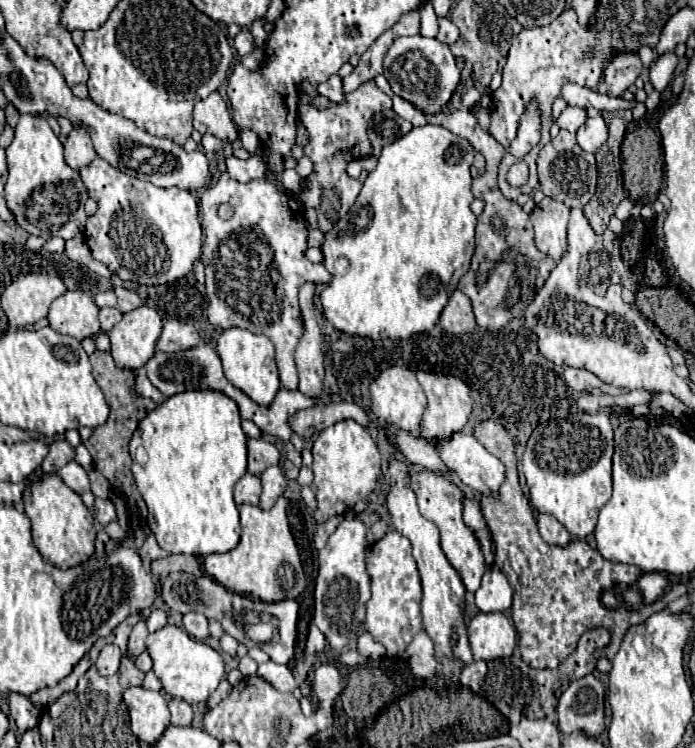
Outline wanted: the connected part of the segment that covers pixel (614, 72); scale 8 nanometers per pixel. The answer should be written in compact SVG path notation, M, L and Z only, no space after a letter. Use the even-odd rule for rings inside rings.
M617 51L603 67L603 79L599 93L609 97L621 97L629 85L635 83L643 65L635 51Z

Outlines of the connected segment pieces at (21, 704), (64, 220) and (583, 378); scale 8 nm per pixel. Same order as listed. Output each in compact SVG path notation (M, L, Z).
M9 693L9 709L11 709L9 717L21 731L27 731L39 723L41 711L31 703L29 697L21 693Z
M21 115L17 127L15 127L15 139L7 147L7 163L9 163L9 179L5 183L5 201L9 211L15 215L17 225L29 233L29 235L41 235L43 239L51 237L63 237L73 239L83 233L87 215L83 211L83 205L87 201L87 187L81 181L81 175L71 169L63 159L63 145L59 137L49 127L47 119L41 115Z
M565 367L563 379L569 387L575 391L591 391L591 389L601 389L604 394L618 395L626 392L626 389L616 388L612 385L603 383L597 375L593 375L587 369L575 369L575 367Z

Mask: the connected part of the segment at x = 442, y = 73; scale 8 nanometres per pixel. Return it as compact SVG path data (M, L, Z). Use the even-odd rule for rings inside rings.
M421 35L413 37L397 37L389 51L385 53L383 61L383 75L387 77L391 89L417 105L425 113L437 113L441 111L447 101L451 99L457 83L459 83L459 69L455 65L455 57L451 55L449 47L445 43L439 43L437 39L427 39Z

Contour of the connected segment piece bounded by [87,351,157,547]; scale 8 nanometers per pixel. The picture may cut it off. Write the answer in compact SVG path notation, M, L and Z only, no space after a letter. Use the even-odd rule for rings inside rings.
M95 351L89 359L91 359L91 365L93 365L93 377L95 377L97 385L101 387L101 391L103 391L103 395L105 395L105 401L107 401L107 405L111 407L111 413L109 413L109 419L107 419L103 425L99 425L99 427L93 429L93 435L91 435L91 439L89 439L91 445L87 445L87 449L89 449L89 453L91 453L93 461L95 461L95 469L101 471L101 473L109 479L109 483L111 483L117 491L121 491L121 493L127 497L129 511L131 511L133 541L135 541L135 545L139 547L139 545L143 545L143 539L145 539L145 533L147 533L147 531L139 525L139 517L145 515L147 509L145 509L145 501L143 501L143 497L139 495L137 485L135 485L133 475L131 475L131 457L129 457L127 445L129 445L129 439L131 439L133 431L137 429L139 421L141 421L149 411L153 411L157 405L155 405L151 399L147 399L147 397L143 397L143 395L139 395L139 393L135 391L135 377L137 377L137 375L135 375L131 369L119 369L119 367L115 365L115 361L113 361L113 357L111 357L109 351Z

